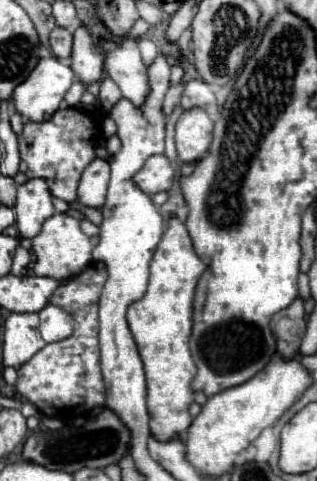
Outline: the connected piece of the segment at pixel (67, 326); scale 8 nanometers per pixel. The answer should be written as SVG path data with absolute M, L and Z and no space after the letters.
M47 304L39 312L39 318L41 318L39 330L41 330L41 336L45 342L63 340L73 332L73 318L69 316L69 312L65 312L53 304Z

